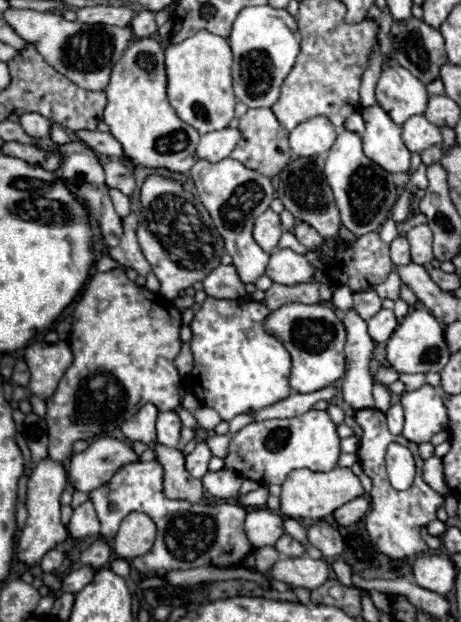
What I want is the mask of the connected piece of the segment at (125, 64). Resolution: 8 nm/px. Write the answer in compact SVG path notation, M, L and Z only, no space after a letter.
M154 38L134 40L118 64L112 68L110 84L106 88L108 104L104 110L104 122L110 126L110 134L122 144L126 158L136 166L164 168L170 172L186 174L194 166L194 148L200 134L182 122L166 98L166 70L164 50Z

